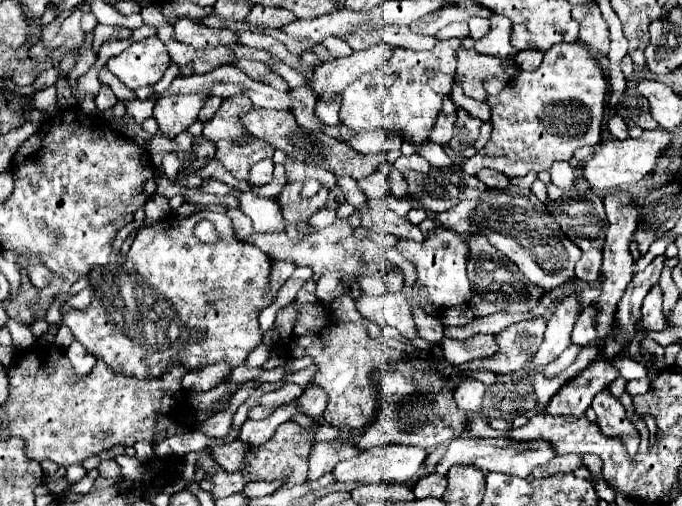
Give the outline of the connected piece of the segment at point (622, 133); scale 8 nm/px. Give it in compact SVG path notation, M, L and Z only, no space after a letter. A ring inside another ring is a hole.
M613 114L611 120L609 120L609 124L607 124L607 128L609 128L609 134L613 138L617 138L617 140L625 140L627 138L627 124L623 122L621 116Z

